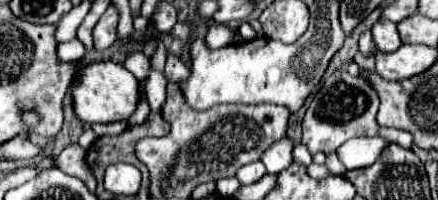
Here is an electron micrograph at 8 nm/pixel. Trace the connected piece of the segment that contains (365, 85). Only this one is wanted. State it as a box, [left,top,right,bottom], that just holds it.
[301,70,413,154]

